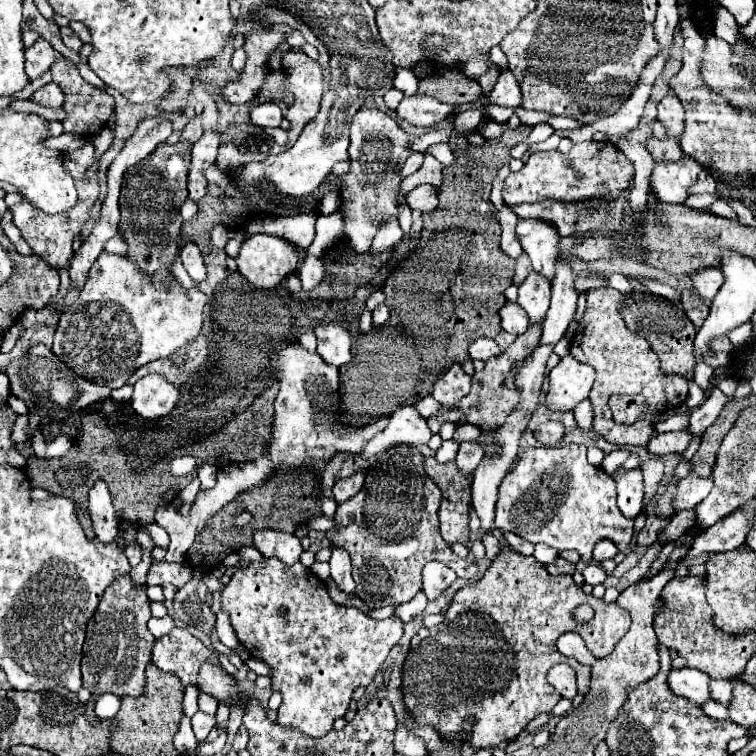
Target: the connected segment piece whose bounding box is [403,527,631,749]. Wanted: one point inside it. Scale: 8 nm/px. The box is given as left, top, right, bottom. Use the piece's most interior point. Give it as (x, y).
(490, 657)

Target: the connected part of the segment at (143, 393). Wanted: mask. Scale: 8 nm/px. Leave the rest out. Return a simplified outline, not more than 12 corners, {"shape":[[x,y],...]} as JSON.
{"shape":[[161,375],[133,385],[131,407],[143,419],[169,415],[179,391]]}

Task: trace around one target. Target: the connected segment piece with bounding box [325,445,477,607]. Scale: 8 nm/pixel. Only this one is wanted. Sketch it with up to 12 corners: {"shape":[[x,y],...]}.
{"shape":[[393,447],[341,503],[331,547],[357,597],[399,605],[441,561],[477,563],[439,533],[441,491],[415,447]]}

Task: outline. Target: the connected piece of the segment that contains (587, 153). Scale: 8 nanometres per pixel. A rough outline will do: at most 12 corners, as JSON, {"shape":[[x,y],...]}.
{"shape":[[597,141],[533,153],[509,173],[513,207],[617,199],[633,163]]}

